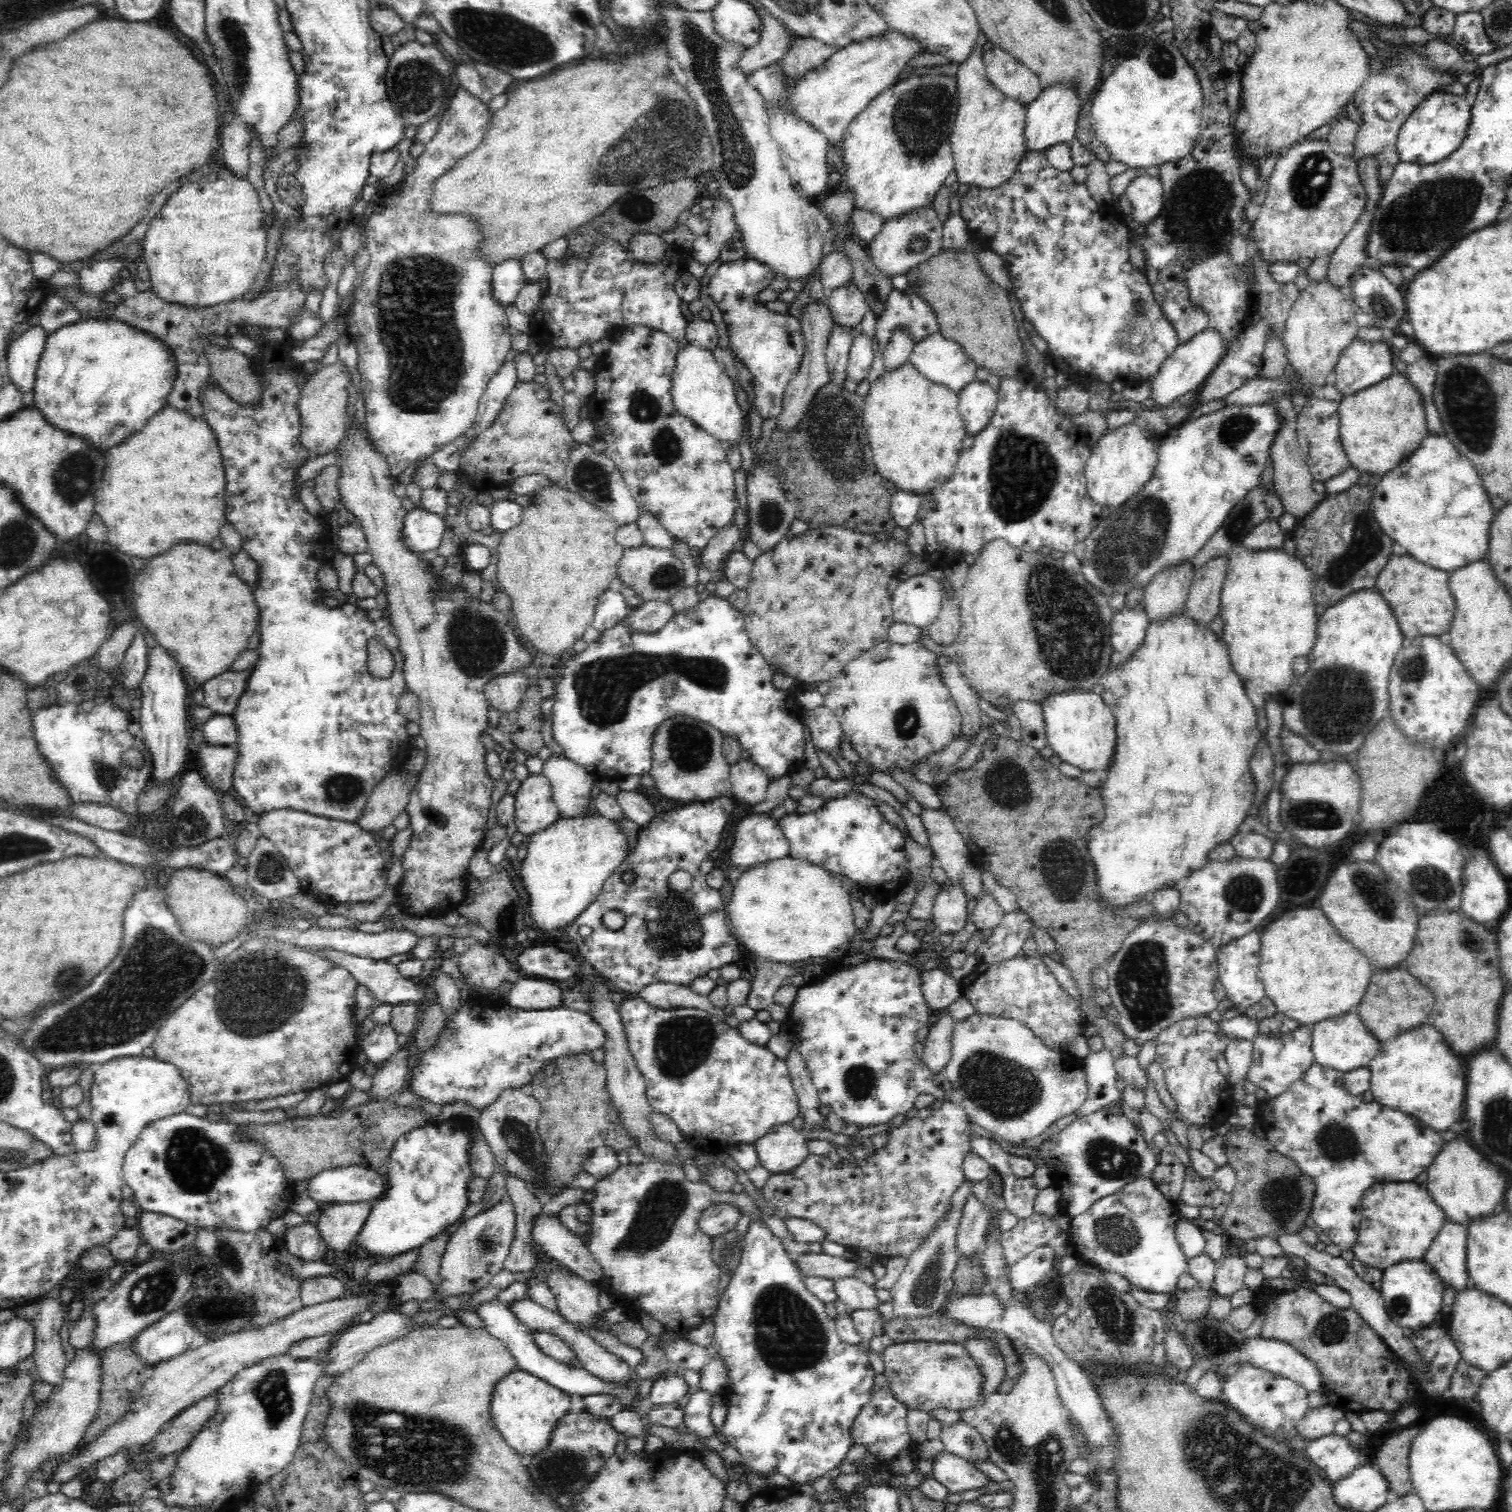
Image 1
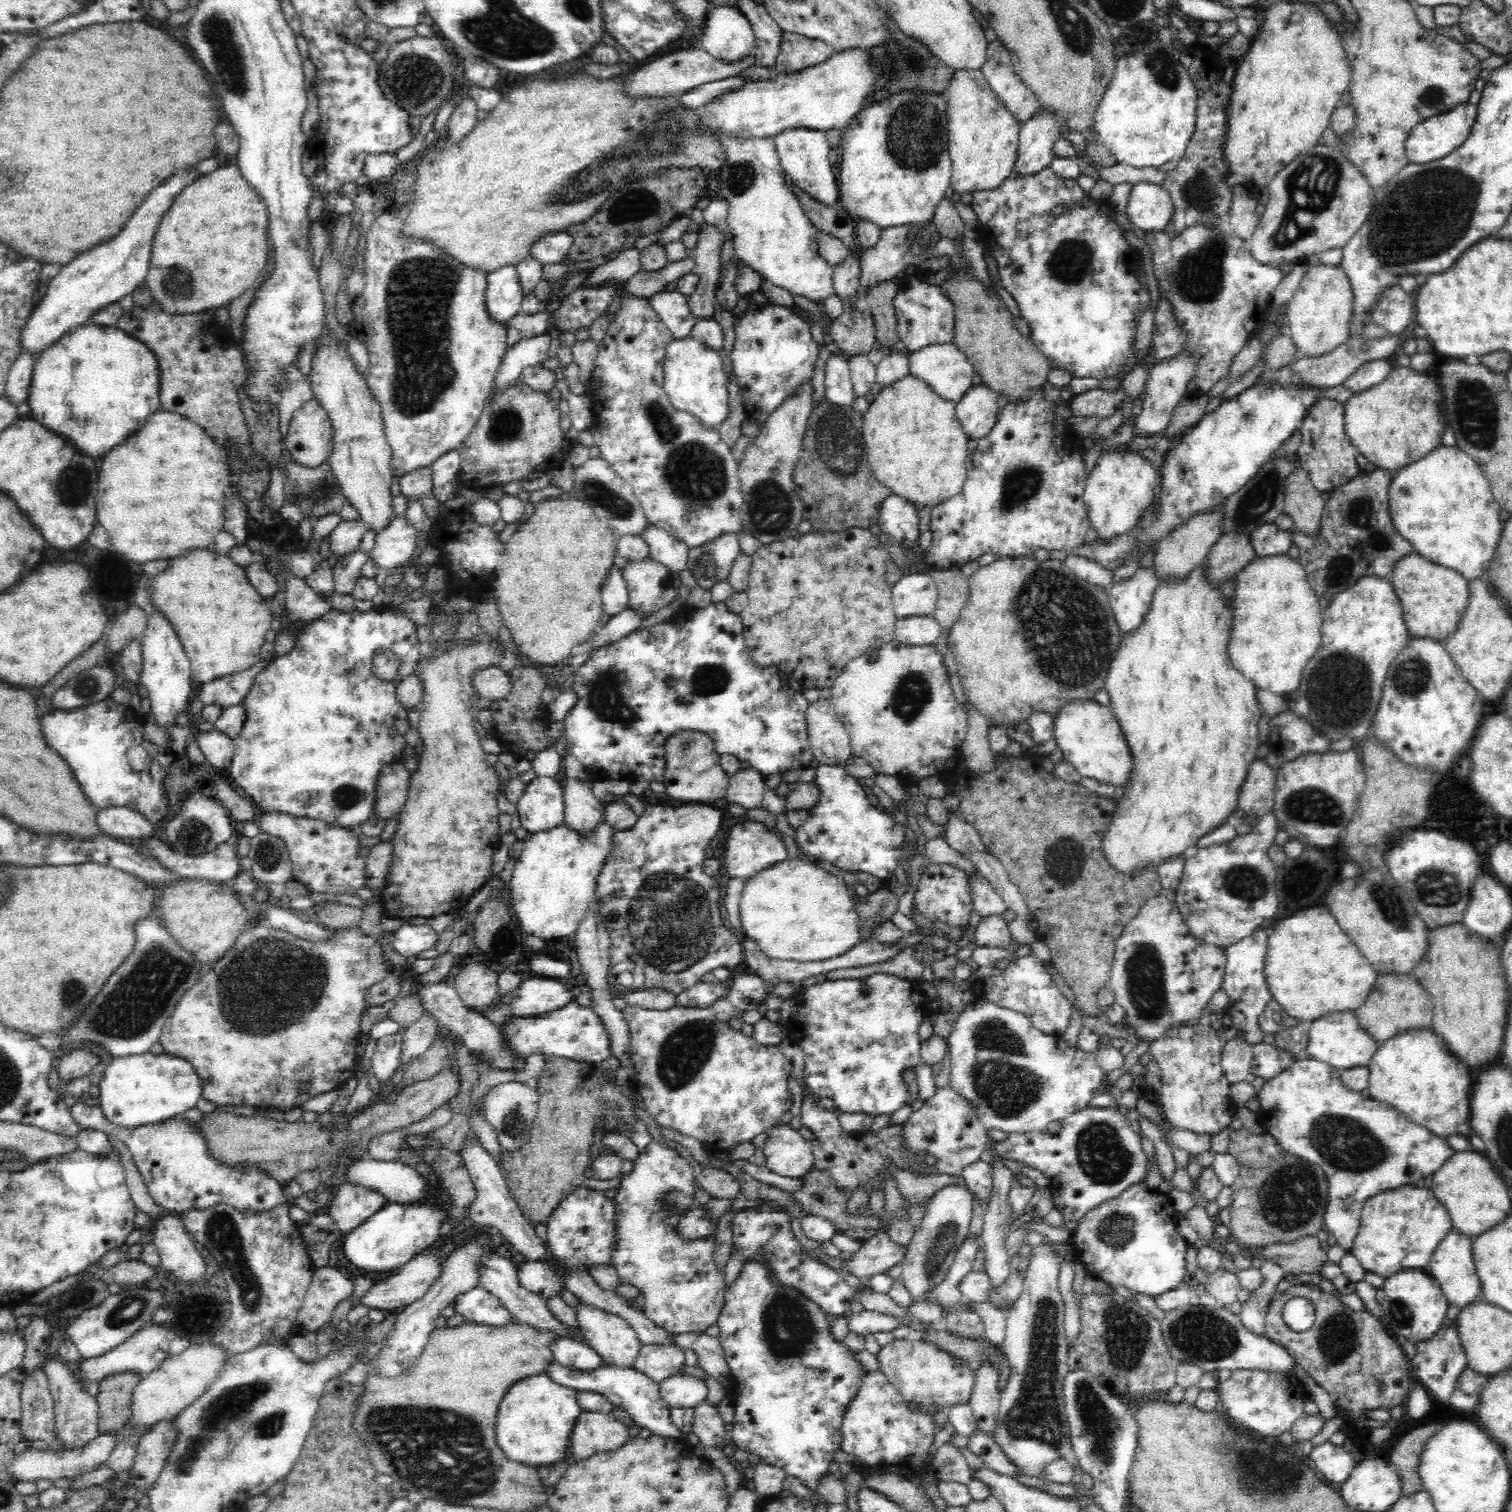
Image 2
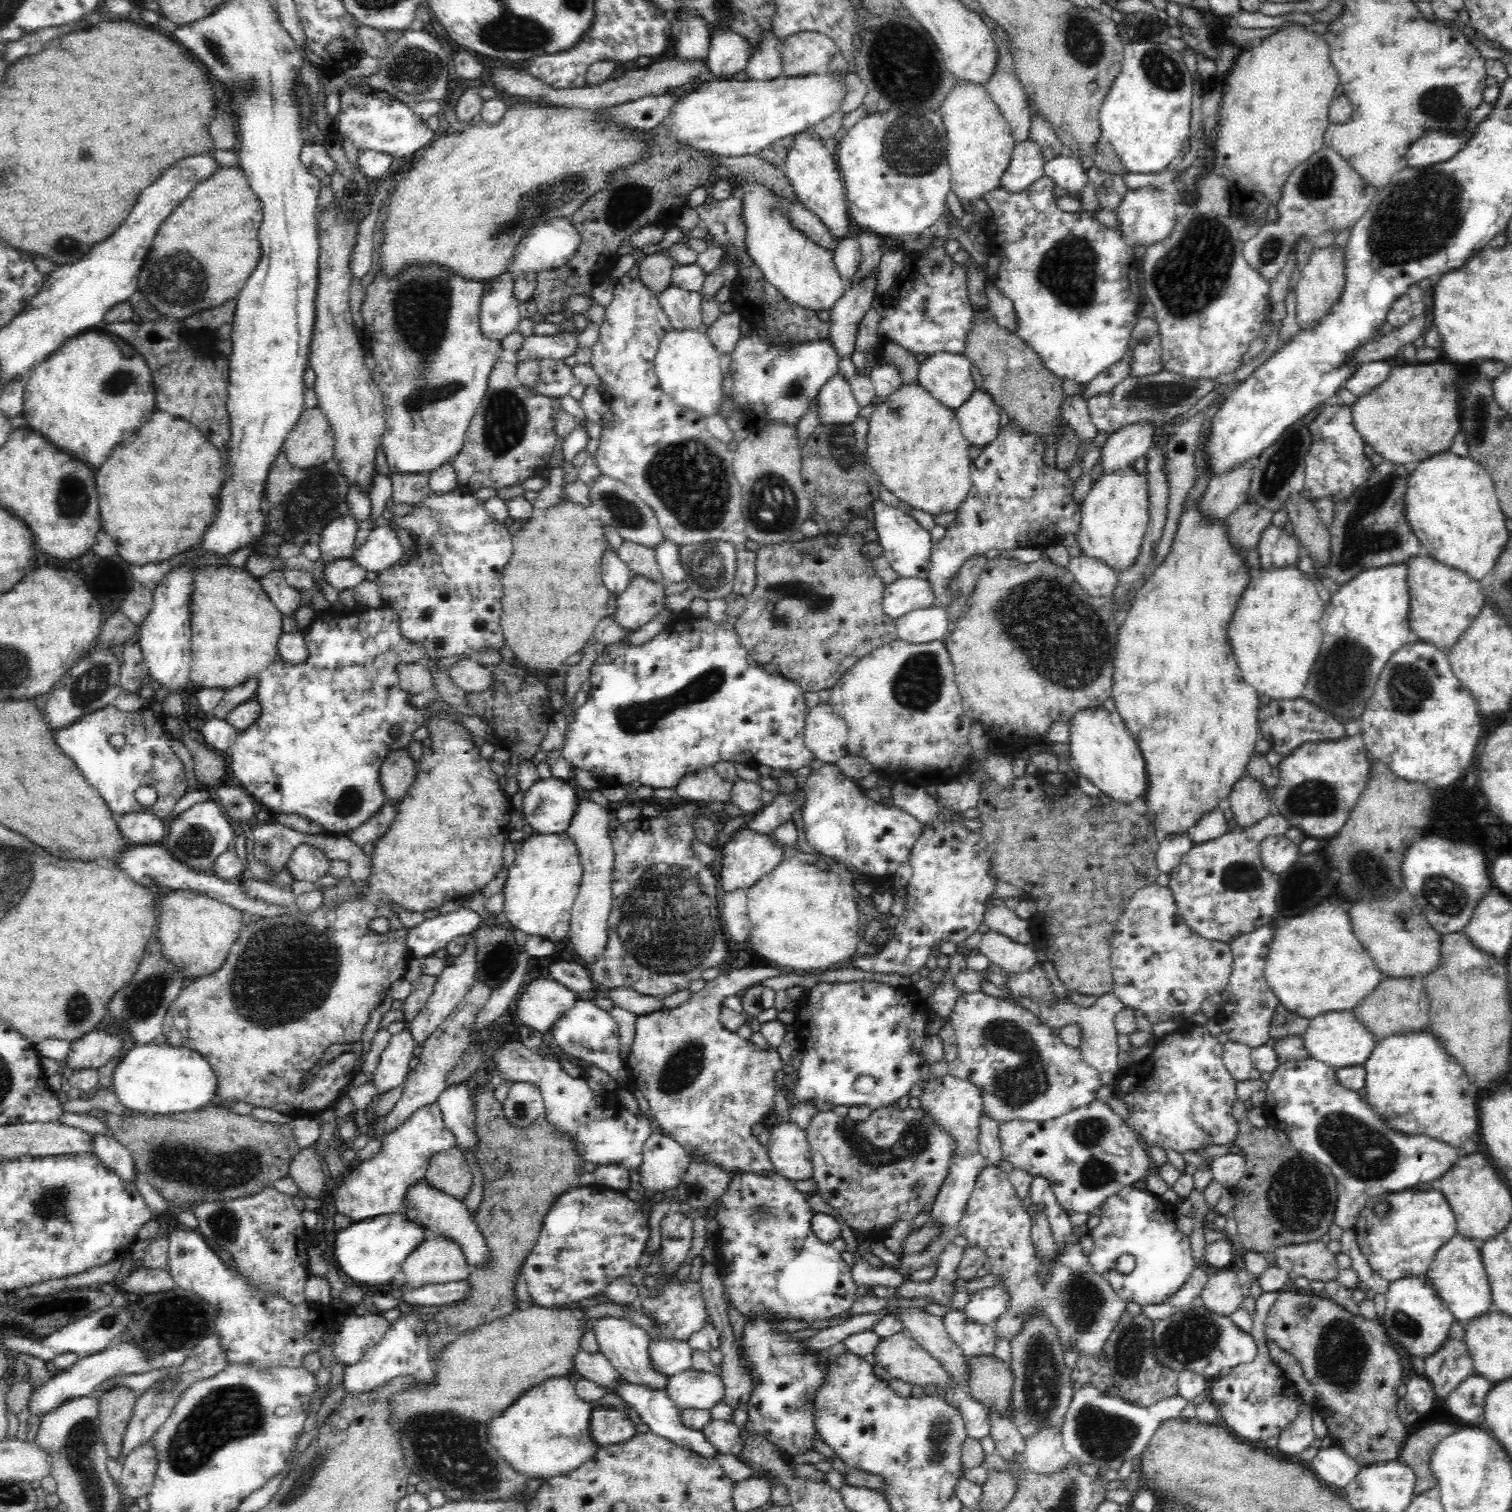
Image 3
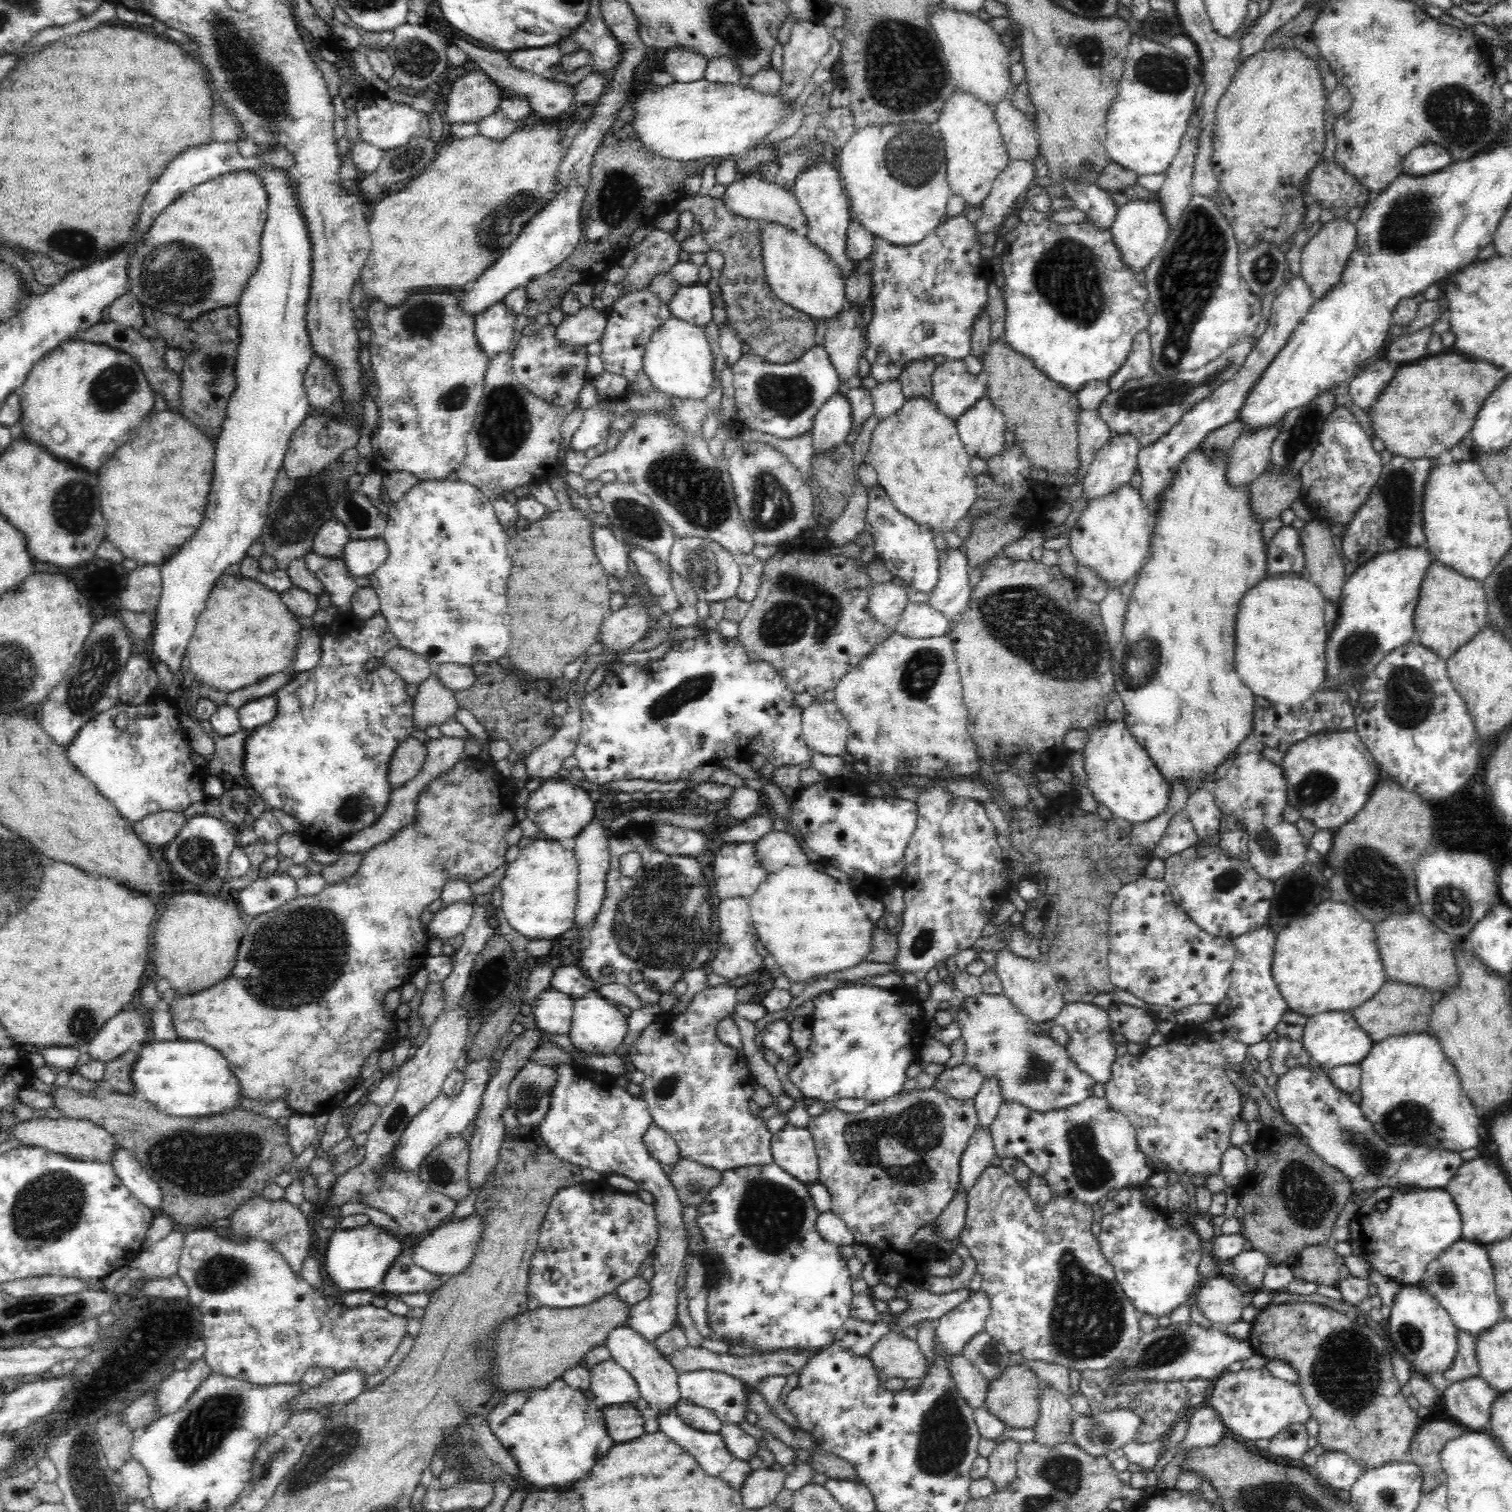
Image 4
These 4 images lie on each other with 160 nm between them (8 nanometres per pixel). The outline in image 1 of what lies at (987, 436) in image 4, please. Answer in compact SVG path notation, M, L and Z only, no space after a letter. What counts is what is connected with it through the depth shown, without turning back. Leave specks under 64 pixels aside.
M975 379L958 393L958 412L964 421L967 434L976 436L990 422L998 397L990 384Z

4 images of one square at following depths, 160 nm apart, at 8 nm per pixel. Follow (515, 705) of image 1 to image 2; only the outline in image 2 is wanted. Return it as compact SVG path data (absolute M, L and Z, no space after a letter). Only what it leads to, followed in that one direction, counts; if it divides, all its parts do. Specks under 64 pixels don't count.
M499 666L488 667L475 672L472 680L479 696L491 701L504 700L512 690L509 673Z

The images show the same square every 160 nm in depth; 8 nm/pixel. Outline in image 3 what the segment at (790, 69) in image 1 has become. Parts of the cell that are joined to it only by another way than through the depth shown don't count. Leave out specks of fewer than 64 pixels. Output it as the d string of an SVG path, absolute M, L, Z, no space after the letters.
M797 32L780 42L782 72L808 76L827 72L828 62L838 52L835 42L821 32Z

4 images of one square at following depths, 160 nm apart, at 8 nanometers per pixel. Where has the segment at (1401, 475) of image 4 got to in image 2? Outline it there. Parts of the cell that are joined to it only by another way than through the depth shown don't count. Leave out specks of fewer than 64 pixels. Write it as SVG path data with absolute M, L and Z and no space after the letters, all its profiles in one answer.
M1376 468L1368 474L1359 474L1348 484L1336 487L1331 491L1318 524L1318 534L1310 536L1296 530L1291 533L1293 542L1299 548L1297 561L1307 573L1308 585L1318 598L1333 599L1334 596L1348 590L1356 584L1360 576L1382 577L1392 573L1394 564L1413 552L1412 545L1396 532L1388 510L1388 486L1391 484L1393 473Z

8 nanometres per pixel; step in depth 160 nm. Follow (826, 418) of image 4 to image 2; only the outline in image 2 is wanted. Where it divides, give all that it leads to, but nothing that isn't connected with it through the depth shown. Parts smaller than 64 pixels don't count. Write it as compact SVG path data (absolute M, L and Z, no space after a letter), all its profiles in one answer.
M831 354L825 364L825 397L837 407L850 407L855 392L849 372L848 357Z

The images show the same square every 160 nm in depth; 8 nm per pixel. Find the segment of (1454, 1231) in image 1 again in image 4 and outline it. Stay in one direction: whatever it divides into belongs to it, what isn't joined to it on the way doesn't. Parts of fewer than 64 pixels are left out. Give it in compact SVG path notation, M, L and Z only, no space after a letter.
M1462 1238L1450 1244L1440 1256L1428 1264L1420 1287L1436 1299L1452 1317L1456 1329L1480 1336L1499 1322L1502 1317L1500 1303L1496 1297L1496 1283L1487 1246Z

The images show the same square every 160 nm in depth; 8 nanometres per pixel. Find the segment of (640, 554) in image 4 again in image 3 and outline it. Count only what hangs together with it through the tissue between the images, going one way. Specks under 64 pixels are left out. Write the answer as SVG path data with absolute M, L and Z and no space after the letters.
M623 540L617 555L628 565L632 574L643 575L656 583L664 584L652 547L631 540Z

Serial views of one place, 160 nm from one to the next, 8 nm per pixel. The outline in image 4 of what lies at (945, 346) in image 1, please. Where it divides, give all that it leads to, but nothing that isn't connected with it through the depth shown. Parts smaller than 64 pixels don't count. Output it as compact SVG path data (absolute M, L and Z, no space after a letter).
M945 359L934 369L931 401L954 421L986 393L983 378L969 374L963 360Z

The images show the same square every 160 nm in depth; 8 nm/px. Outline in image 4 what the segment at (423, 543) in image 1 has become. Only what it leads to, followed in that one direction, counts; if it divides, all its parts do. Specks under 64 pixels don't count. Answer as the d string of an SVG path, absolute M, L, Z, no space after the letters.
M381 537L368 540L350 540L345 544L342 558L352 577L372 575L384 564L389 555L389 548Z

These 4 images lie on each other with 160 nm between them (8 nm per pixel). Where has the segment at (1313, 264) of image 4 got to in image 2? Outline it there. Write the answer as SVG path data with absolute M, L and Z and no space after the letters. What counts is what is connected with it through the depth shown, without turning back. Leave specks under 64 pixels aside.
M1334 266L1310 267L1300 281L1294 296L1286 308L1290 337L1302 358L1316 358L1347 343L1353 336L1349 327L1352 324L1353 290L1343 268Z

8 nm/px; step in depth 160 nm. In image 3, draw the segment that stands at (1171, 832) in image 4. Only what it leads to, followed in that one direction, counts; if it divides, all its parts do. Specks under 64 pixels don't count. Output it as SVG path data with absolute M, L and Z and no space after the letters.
M1189 833L1162 837L1156 854L1158 870L1162 874L1169 875L1172 869L1182 862L1182 858L1184 858L1193 845L1192 841L1190 841Z

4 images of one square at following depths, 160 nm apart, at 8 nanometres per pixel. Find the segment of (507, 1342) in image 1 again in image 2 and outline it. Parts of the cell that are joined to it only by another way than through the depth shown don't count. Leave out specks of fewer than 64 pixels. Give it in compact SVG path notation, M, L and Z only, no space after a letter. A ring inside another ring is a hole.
M481 1285L459 1294L454 1304L456 1312L462 1314L466 1322L494 1327L505 1327L512 1322L512 1317L500 1299ZM554 1359L548 1360L544 1373L559 1385L572 1388L576 1392L595 1392L605 1396L613 1406L619 1406L630 1414L634 1422L641 1428L646 1428L656 1436L681 1439L682 1432L672 1425L670 1409L660 1397L658 1383L649 1376L638 1372L634 1367L618 1368L617 1366L602 1366L592 1371L576 1370L562 1366Z

